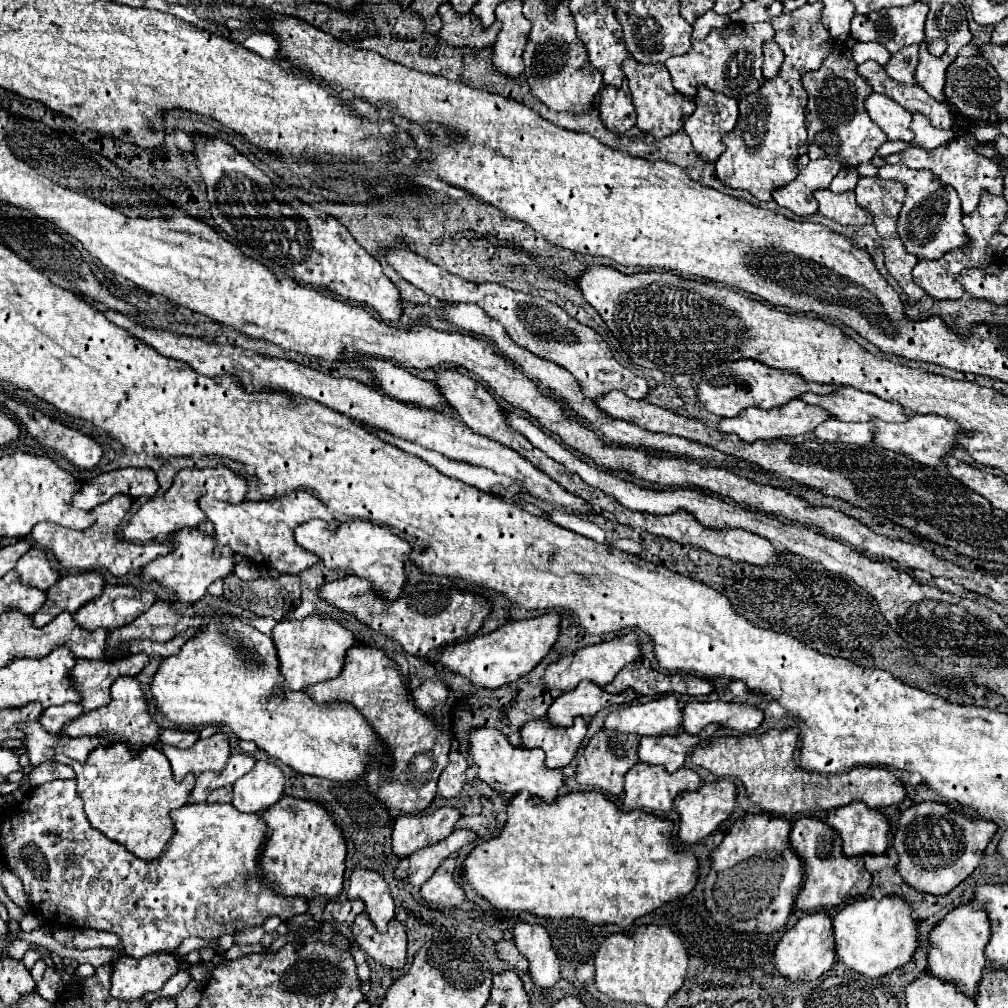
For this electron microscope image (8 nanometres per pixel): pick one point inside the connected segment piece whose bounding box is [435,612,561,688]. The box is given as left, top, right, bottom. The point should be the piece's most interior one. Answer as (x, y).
(492, 660)

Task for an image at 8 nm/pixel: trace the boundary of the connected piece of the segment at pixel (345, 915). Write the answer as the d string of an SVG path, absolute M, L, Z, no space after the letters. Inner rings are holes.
M335 900L333 902L333 918L339 924L353 924L355 916L365 910L365 904L361 900Z

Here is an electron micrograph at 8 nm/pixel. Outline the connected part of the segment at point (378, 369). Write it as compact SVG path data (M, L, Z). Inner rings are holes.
M363 360L363 362L373 368L373 376L387 396L393 396L395 400L401 402L417 402L423 408L437 412L449 408L449 402L443 400L433 382L421 380L389 360Z

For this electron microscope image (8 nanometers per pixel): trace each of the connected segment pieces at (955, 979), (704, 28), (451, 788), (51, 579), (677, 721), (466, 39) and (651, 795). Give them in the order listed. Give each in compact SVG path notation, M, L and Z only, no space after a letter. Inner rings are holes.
M971 904L959 906L949 912L931 932L929 950L929 972L937 978L951 982L965 996L975 996L979 980L985 968L985 946L991 936L991 926L985 910L973 908Z
M707 10L699 20L695 20L693 24L693 38L695 40L701 40L709 34L711 28L721 28L721 26L727 26L731 20L727 16L719 16L715 14L713 10Z
M451 750L449 758L451 758L449 766L443 770L443 774L439 778L439 794L443 798L453 798L453 796L457 796L461 792L461 788L463 788L463 784L467 780L465 770L469 768L469 762L461 752Z
M33 548L25 556L21 556L15 570L21 574L21 580L25 584L31 584L43 592L49 590L61 578L47 552L43 552L41 548Z
M661 696L657 700L627 706L613 710L607 720L605 728L623 732L623 734L639 734L639 736L665 736L665 734L679 734L681 726L681 708L675 696Z
M449 2L439 6L439 16L443 20L439 36L449 46L473 46L473 48L491 46L495 44L495 38L501 28L499 22L491 24L491 28L483 28L473 12L457 16L457 12L451 8Z
M635 764L627 776L625 776L625 794L623 794L623 806L625 810L649 810L649 812L669 812L673 806L673 800L683 790L697 790L699 788L699 774L691 768L679 768L677 772L669 774L663 766L651 766L651 764Z

